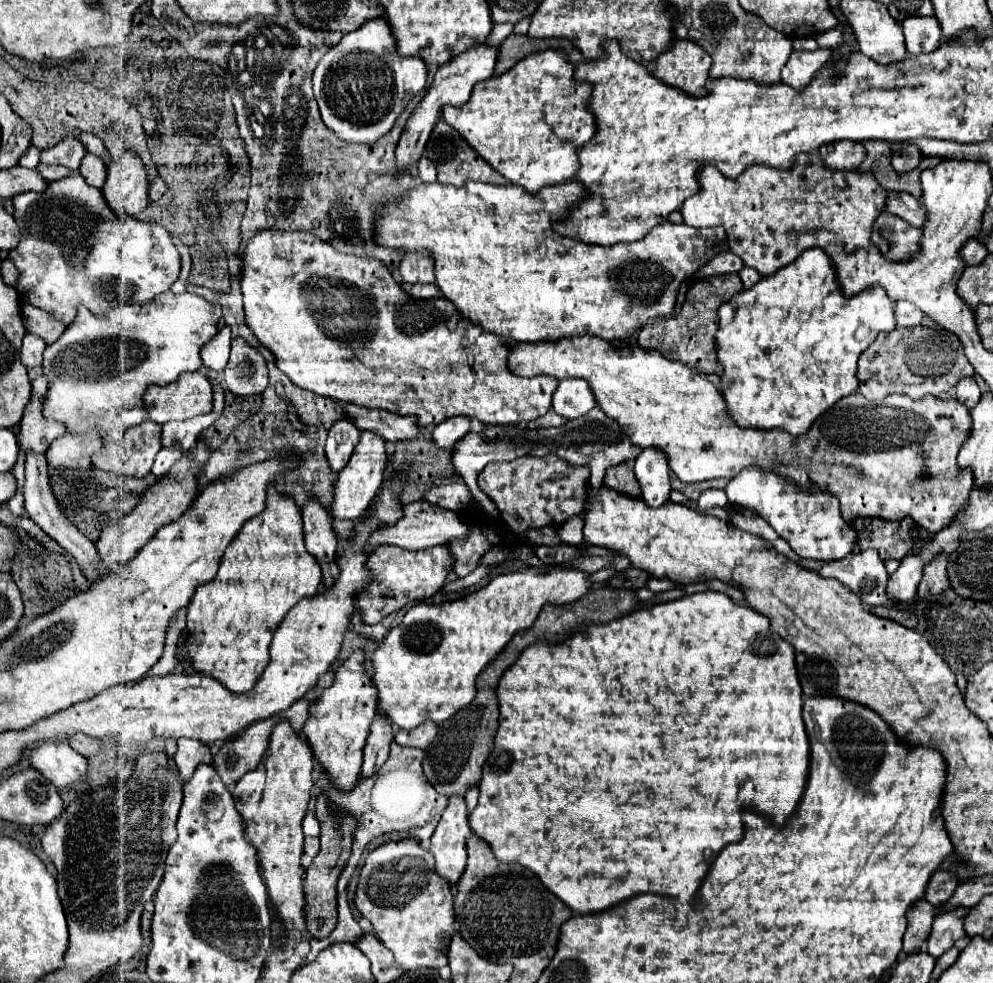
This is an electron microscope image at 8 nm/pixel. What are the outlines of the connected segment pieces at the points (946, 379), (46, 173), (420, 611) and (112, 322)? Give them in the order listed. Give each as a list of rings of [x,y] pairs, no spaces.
[[[895,327],[889,333],[879,333],[877,339],[859,357],[859,393],[867,399],[883,399],[891,393],[905,393],[913,399],[925,395],[941,397],[963,377],[973,377],[975,369],[963,353],[955,333],[941,327]]]
[[[43,163],[37,165],[37,173],[43,179],[47,179],[47,181],[55,181],[55,179],[63,179],[63,177],[71,175],[71,171],[65,169],[65,167],[59,167],[59,165],[43,165]]]
[[[527,567],[523,571],[497,575],[495,579],[491,579],[487,587],[465,599],[441,605],[427,605],[427,603],[413,605],[405,613],[403,623],[391,629],[389,635],[383,639],[383,643],[371,655],[373,663],[371,679],[377,687],[377,713],[389,719],[391,725],[399,729],[415,729],[427,719],[431,719],[437,725],[447,721],[459,709],[467,707],[473,701],[477,693],[475,689],[477,675],[503,651],[503,647],[513,639],[517,631],[529,629],[535,623],[545,603],[567,605],[583,597],[589,591],[589,587],[591,583],[587,579],[587,573],[583,571],[561,569],[561,567],[557,569]]]
[[[171,291],[167,293],[159,293],[159,297],[155,297],[155,301],[149,301],[149,303],[143,303],[143,305],[125,305],[125,307],[119,307],[119,309],[111,309],[111,313],[99,317],[99,315],[91,315],[91,311],[87,307],[79,307],[79,313],[75,317],[75,321],[63,331],[63,335],[47,345],[45,353],[43,353],[43,375],[47,377],[47,395],[45,395],[45,403],[43,403],[43,417],[47,419],[53,419],[53,421],[61,421],[65,423],[67,431],[69,433],[75,433],[75,435],[83,435],[91,429],[95,429],[101,437],[103,437],[103,443],[111,443],[111,441],[119,441],[119,437],[133,425],[139,425],[143,421],[147,421],[147,411],[145,407],[141,405],[141,399],[143,399],[143,393],[147,391],[149,385],[157,385],[157,383],[173,383],[179,373],[183,371],[197,371],[203,363],[201,363],[201,357],[199,357],[199,351],[201,347],[211,341],[217,333],[217,323],[221,319],[221,309],[215,307],[213,303],[205,301],[203,297],[197,297],[193,293],[181,293],[181,295],[175,295]]]

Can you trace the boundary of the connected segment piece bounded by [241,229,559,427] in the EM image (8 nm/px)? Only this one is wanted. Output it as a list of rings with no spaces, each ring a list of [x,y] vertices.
[[[259,231],[245,247],[243,251],[243,265],[241,265],[241,293],[243,293],[243,305],[245,305],[245,319],[247,327],[253,331],[257,341],[269,349],[275,355],[275,365],[301,389],[313,391],[317,395],[343,401],[343,403],[355,403],[365,407],[379,407],[389,409],[401,415],[411,415],[417,419],[419,427],[439,425],[441,421],[449,417],[469,417],[477,419],[485,425],[505,425],[505,423],[521,423],[521,421],[533,421],[549,411],[553,391],[557,389],[559,381],[553,377],[517,377],[511,375],[507,369],[507,355],[509,355],[509,343],[505,339],[497,339],[495,334],[485,333],[457,333],[455,329],[455,309],[451,305],[445,305],[445,299],[429,299],[429,301],[415,301],[411,299],[401,285],[391,277],[389,269],[377,261],[367,257],[349,255],[343,251],[337,251],[335,247],[327,245],[325,241],[319,241],[311,233],[279,233],[279,231]]]

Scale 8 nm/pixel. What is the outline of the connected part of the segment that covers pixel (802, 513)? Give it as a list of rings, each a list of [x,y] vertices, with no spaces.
[[[747,467],[739,477],[733,477],[725,487],[727,499],[731,505],[755,511],[763,517],[777,533],[783,537],[791,549],[801,559],[817,559],[817,561],[831,561],[837,557],[847,557],[857,545],[857,533],[853,531],[851,523],[843,521],[839,511],[839,501],[831,493],[815,491],[801,491],[795,489],[791,481],[781,475],[765,473],[759,467]]]

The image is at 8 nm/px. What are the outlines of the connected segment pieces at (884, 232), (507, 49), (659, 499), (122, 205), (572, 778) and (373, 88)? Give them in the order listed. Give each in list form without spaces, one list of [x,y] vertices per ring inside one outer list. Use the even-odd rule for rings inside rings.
[[[883,211],[881,217],[873,223],[871,241],[879,247],[879,251],[891,261],[909,259],[919,251],[921,229],[905,223],[903,219]]]
[[[509,35],[501,43],[495,75],[501,75],[501,73],[509,71],[523,57],[527,57],[531,53],[545,51],[545,49],[561,49],[561,51],[565,51],[569,63],[573,63],[573,65],[583,61],[583,55],[567,39],[529,39],[525,35]]]
[[[655,449],[643,451],[635,459],[633,469],[641,485],[641,499],[649,507],[661,507],[663,503],[669,503],[669,465],[663,453],[657,453]]]
[[[125,151],[119,163],[111,163],[107,181],[101,189],[107,205],[119,217],[137,217],[149,205],[149,181],[141,159],[135,153]]]
[[[703,591],[657,603],[605,625],[587,625],[581,633],[575,633],[559,645],[547,645],[545,641],[535,643],[507,669],[497,693],[501,703],[499,729],[491,757],[487,765],[483,765],[479,803],[469,815],[471,829],[491,845],[499,861],[521,863],[535,871],[543,885],[567,903],[573,913],[585,915],[605,911],[639,893],[657,893],[691,901],[721,849],[743,839],[743,811],[753,811],[769,817],[775,825],[785,825],[805,791],[809,775],[809,739],[801,719],[803,691],[797,677],[795,651],[771,631],[767,617],[747,605],[735,605],[727,595],[717,591]]]
[[[371,19],[357,31],[343,35],[343,39],[327,51],[313,71],[313,91],[321,109],[323,123],[335,131],[343,141],[351,143],[373,143],[391,131],[397,117],[403,113],[407,103],[425,89],[427,69],[419,57],[401,57],[395,51],[393,35],[385,19]]]

